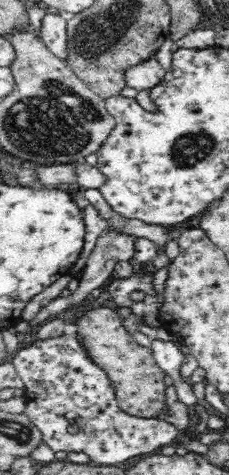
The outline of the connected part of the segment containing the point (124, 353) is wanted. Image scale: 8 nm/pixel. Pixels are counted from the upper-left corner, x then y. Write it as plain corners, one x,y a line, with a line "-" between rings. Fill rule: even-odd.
109,307
92,309
77,320
77,333
89,351
89,357
107,371
113,385
120,409
131,417
160,420
163,414
171,417
171,409
165,402
167,384
163,381
166,373
157,365
153,348
141,346
123,326
123,319
117,310

